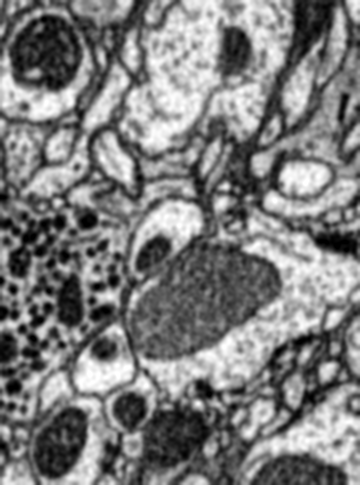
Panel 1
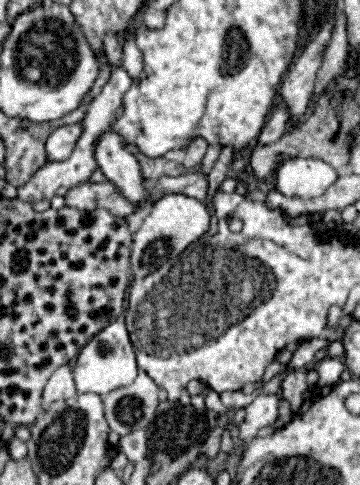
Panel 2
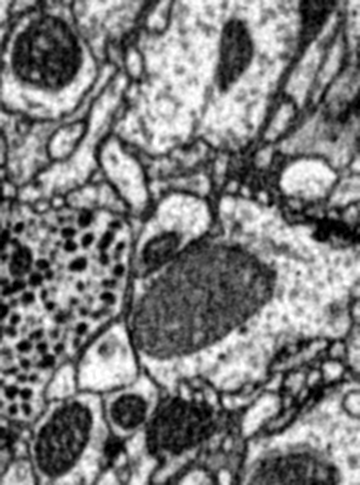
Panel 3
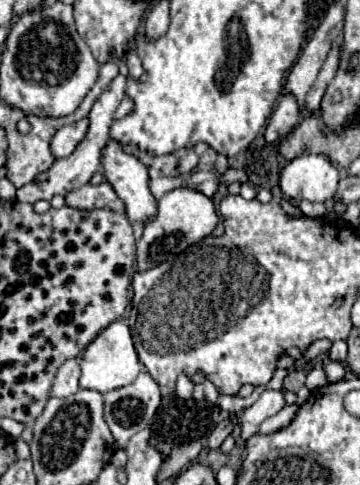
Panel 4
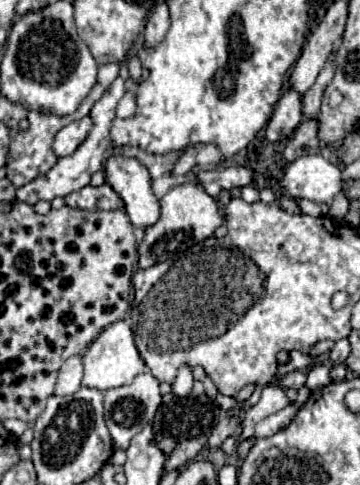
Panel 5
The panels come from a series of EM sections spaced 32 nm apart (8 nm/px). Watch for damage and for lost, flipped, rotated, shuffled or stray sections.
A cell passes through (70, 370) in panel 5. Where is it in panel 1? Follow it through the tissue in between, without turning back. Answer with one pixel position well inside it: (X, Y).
(58, 388)

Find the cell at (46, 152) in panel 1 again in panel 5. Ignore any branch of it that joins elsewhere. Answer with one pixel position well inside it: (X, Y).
(71, 138)

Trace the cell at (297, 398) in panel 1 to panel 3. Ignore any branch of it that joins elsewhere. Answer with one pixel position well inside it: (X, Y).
(295, 380)

